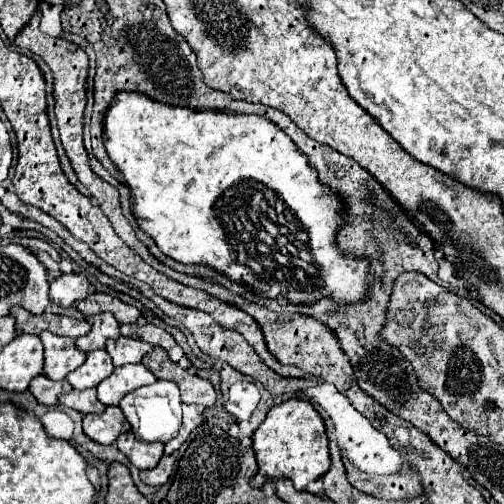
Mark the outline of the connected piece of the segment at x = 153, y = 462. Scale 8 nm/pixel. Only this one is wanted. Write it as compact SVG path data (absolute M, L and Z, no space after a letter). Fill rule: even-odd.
M122 433L116 439L116 447L138 467L138 469L152 469L158 465L160 457L164 455L162 443L142 443L132 433Z

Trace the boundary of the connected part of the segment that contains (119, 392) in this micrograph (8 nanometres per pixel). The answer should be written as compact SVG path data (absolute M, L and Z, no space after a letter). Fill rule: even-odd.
M142 363L116 367L114 373L98 385L98 399L104 405L118 405L124 395L142 385L152 385L154 381L156 377Z

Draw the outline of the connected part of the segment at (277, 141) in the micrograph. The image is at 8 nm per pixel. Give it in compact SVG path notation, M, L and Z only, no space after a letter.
M118 93L114 103L110 105L104 121L106 131L106 151L112 159L112 163L122 171L126 185L132 193L132 213L138 219L138 227L146 231L158 245L158 249L180 263L202 263L230 281L248 285L254 293L266 299L278 299L284 297L294 305L312 305L322 297L330 297L340 305L352 305L360 301L370 299L370 285L366 283L368 271L370 271L370 259L358 257L352 253L344 253L336 245L336 235L344 223L342 213L346 211L344 201L324 183L320 183L316 169L310 167L308 159L300 153L300 149L294 145L294 141L284 135L284 131L272 121L260 117L260 115L232 115L232 113L220 113L220 111L190 111L184 107L170 107L158 101L152 101L150 97L142 93Z

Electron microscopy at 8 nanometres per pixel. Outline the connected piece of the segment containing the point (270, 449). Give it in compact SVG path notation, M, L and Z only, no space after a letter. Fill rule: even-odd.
M290 399L272 407L252 437L252 449L260 467L258 475L252 479L254 487L262 487L268 479L286 477L298 491L304 491L308 483L320 479L330 469L326 425L312 403L302 399Z

